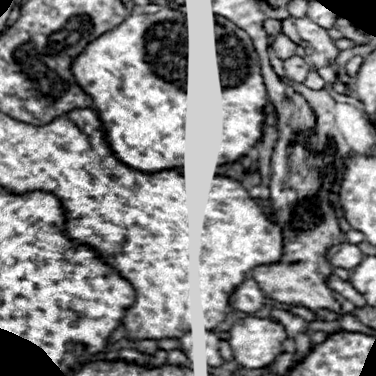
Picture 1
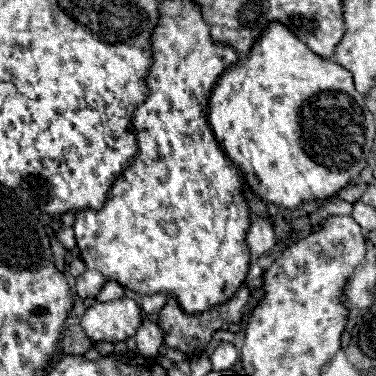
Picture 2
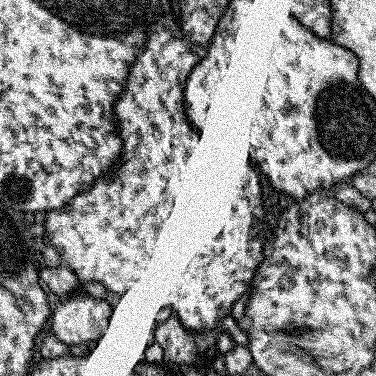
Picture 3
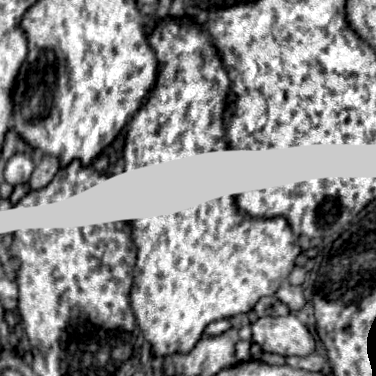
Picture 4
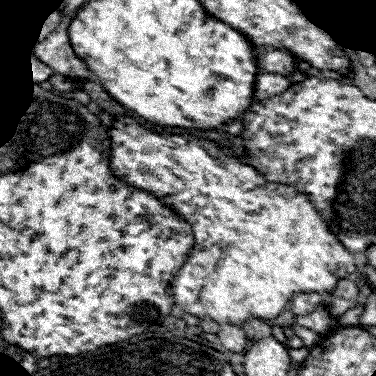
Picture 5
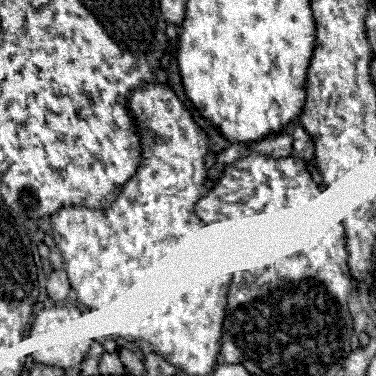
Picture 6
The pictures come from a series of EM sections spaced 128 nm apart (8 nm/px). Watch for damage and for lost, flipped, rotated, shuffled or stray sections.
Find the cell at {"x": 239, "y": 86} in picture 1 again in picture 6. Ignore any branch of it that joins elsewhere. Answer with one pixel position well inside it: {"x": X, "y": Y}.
{"x": 244, "y": 52}

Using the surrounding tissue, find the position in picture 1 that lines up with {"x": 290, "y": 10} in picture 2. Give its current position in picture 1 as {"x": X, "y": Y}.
{"x": 46, "y": 36}

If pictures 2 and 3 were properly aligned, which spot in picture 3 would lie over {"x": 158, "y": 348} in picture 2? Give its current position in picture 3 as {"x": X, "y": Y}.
{"x": 165, "y": 357}

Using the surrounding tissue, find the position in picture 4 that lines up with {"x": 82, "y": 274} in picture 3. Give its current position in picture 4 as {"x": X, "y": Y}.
{"x": 269, "y": 291}

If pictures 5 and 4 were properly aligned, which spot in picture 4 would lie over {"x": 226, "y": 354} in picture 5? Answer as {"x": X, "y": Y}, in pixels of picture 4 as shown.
{"x": 308, "y": 302}

